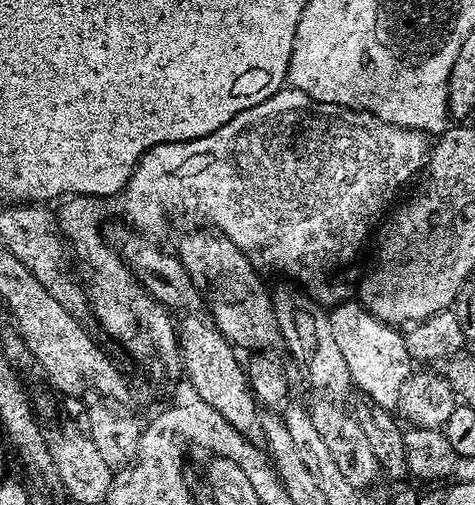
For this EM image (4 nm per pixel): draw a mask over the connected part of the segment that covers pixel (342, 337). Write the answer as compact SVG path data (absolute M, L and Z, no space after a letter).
M345 300L339 306L331 307L330 336L346 360L351 385L356 385L362 393L369 394L377 407L389 412L395 411L395 406L404 394L404 385L412 374L412 366L414 367L414 360L408 355L403 333L378 320L359 301Z

